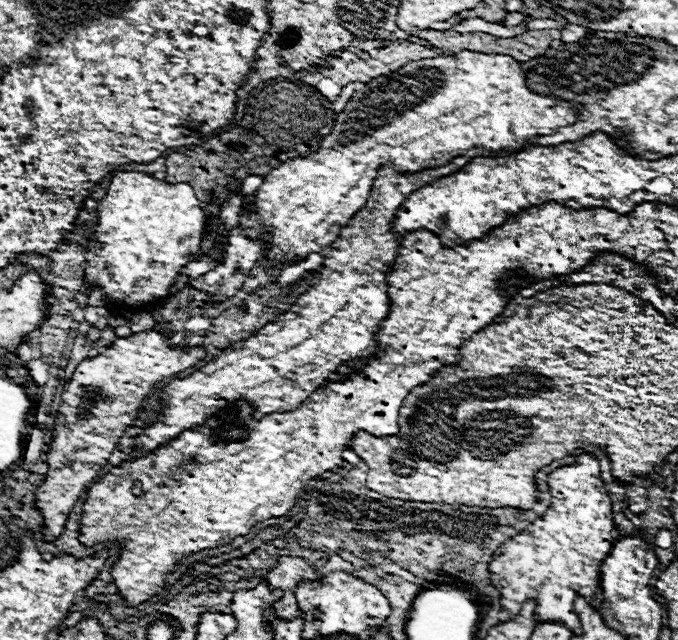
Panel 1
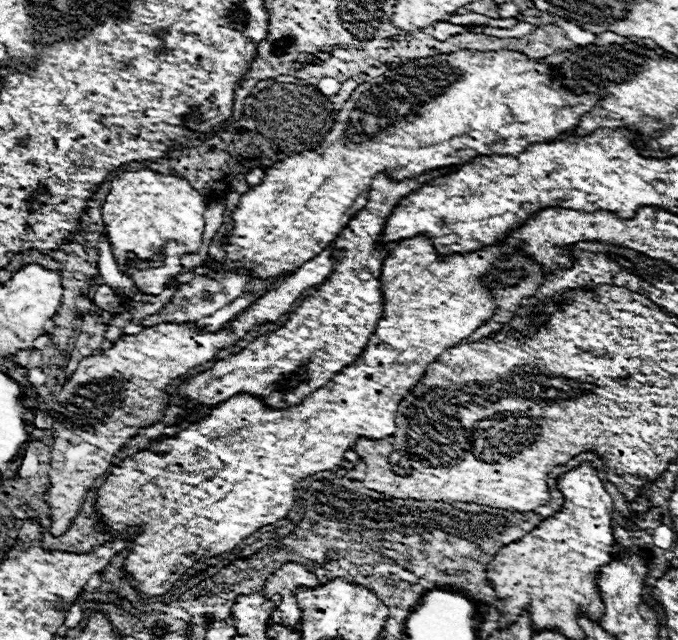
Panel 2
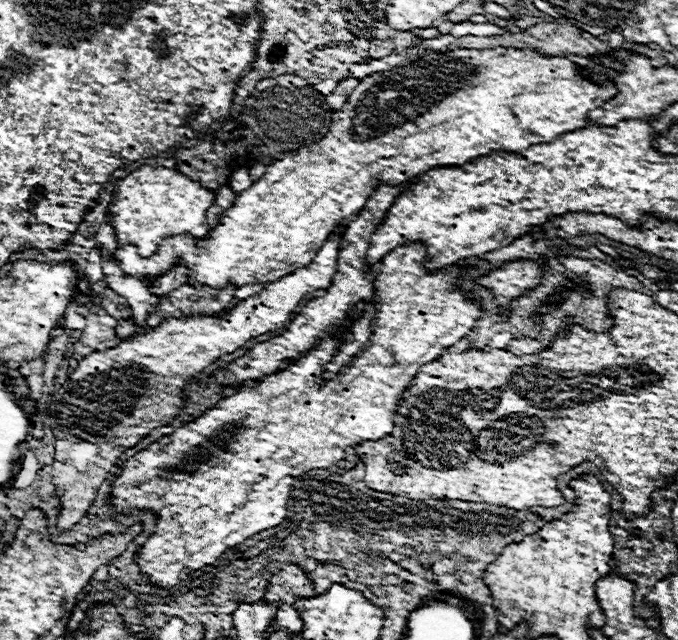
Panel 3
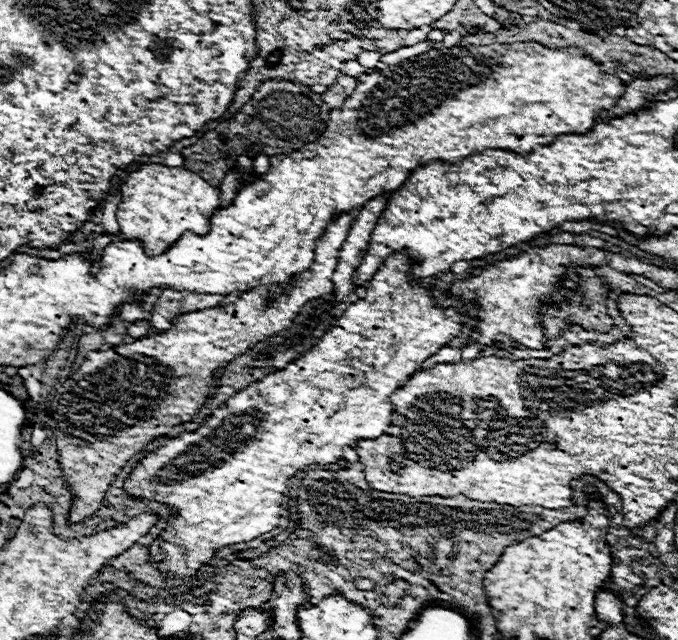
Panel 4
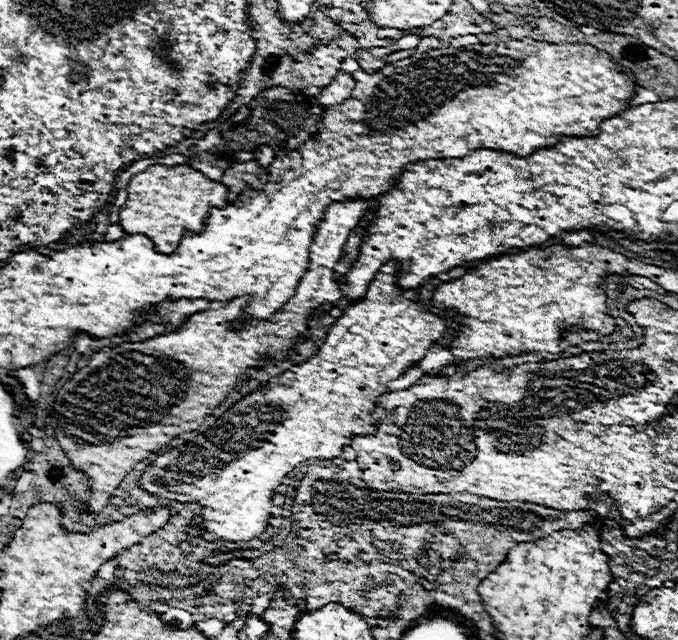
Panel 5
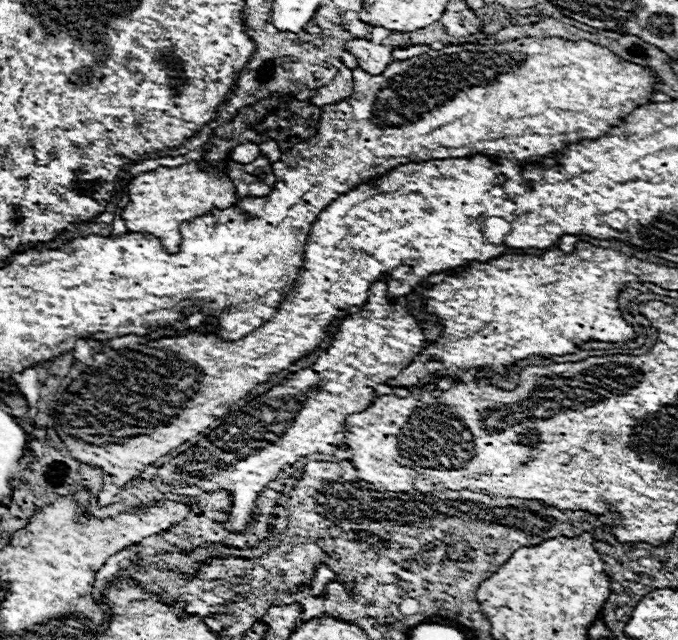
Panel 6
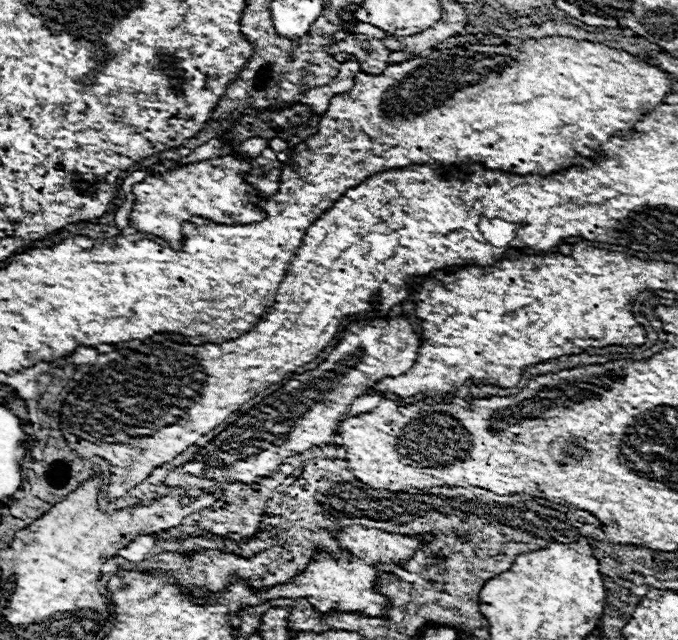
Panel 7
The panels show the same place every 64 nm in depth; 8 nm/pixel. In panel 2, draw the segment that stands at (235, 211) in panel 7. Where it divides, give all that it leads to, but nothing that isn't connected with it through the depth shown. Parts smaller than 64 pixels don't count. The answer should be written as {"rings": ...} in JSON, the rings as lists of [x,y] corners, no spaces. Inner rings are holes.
{"rings":[[[148,168],[118,174],[112,180],[106,204],[102,206],[102,220],[120,272],[130,276],[142,294],[158,296],[168,286],[170,278],[182,270],[182,256],[198,252],[204,234],[204,212],[206,200],[186,184],[186,180],[170,174],[162,176]],[[128,252],[138,256],[138,260],[164,256],[164,266],[138,270],[134,262],[126,260]]]}

